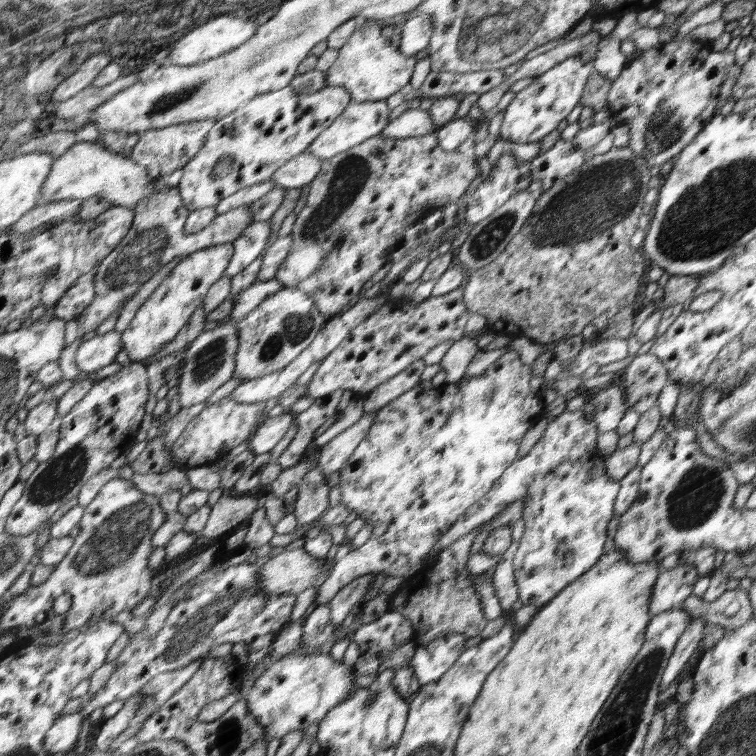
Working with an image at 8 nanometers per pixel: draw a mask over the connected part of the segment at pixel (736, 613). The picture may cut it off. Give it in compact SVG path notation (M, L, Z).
M744 589L725 590L713 602L692 595L686 598L679 608L688 611L695 618L704 618L707 624L718 624L724 632L742 626L752 616L754 609L749 599L749 593Z

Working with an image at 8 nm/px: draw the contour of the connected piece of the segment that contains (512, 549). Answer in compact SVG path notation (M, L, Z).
M514 540L512 545L504 551L495 568L492 569L496 572L492 578L496 597L498 597L505 613L512 609L516 600L519 600L518 587L513 572L513 557L518 548L519 541Z

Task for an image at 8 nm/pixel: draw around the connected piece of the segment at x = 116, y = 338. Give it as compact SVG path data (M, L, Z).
M110 332L106 335L97 335L91 340L82 343L76 360L84 372L98 372L116 362L118 354L125 348L123 334Z

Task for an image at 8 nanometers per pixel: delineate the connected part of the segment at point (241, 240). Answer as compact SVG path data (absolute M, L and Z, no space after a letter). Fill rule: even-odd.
M270 221L252 222L238 239L232 241L234 254L231 256L225 275L234 277L258 258L260 252L266 248L270 234L272 234Z

